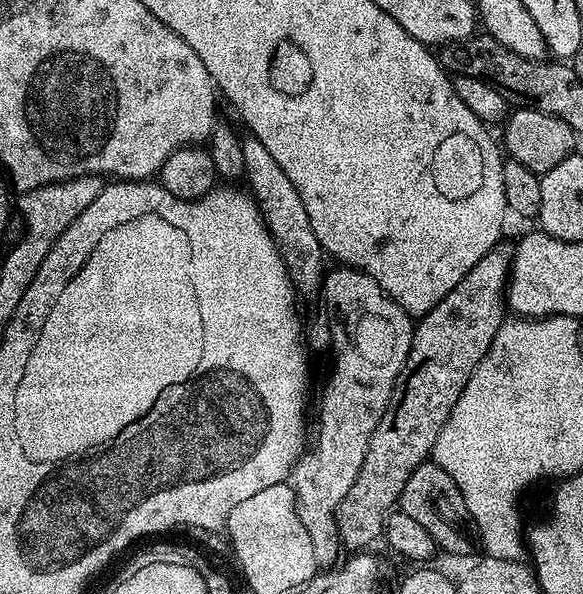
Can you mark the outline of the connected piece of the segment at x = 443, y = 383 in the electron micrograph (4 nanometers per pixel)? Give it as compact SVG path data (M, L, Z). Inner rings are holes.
M500 241L495 244L493 249L489 249L489 253L485 253L485 257L481 257L481 261L477 261L477 265L473 265L473 269L469 269L469 273L465 273L465 277L461 277L461 281L457 281L457 285L453 285L453 289L449 289L449 293L445 293L445 297L435 306L429 314L422 316L415 324L415 332L413 333L413 345L409 349L409 357L405 361L405 365L399 374L399 380L395 382L395 388L391 394L389 405L385 409L385 417L381 417L381 421L377 425L377 429L373 429L373 437L369 441L369 449L365 461L361 461L361 473L357 473L357 477L353 481L353 489L349 489L349 493L345 493L345 501L341 501L341 505L335 511L337 517L337 533L344 548L351 553L359 553L367 547L375 538L384 534L384 526L389 514L396 510L401 493L405 489L405 481L409 481L409 477L413 477L413 469L417 469L422 463L428 462L429 456L434 449L434 443L437 441L438 434L441 433L442 427L445 425L446 419L453 412L457 399L461 397L462 390L469 383L469 377L473 377L473 369L477 369L477 365L481 365L481 361L485 357L485 353L489 353L489 345L493 345L493 337L497 337L497 329L501 329L501 325L505 322L505 316L508 314L507 305L507 285L511 277L511 261L513 258L512 244L507 241Z

